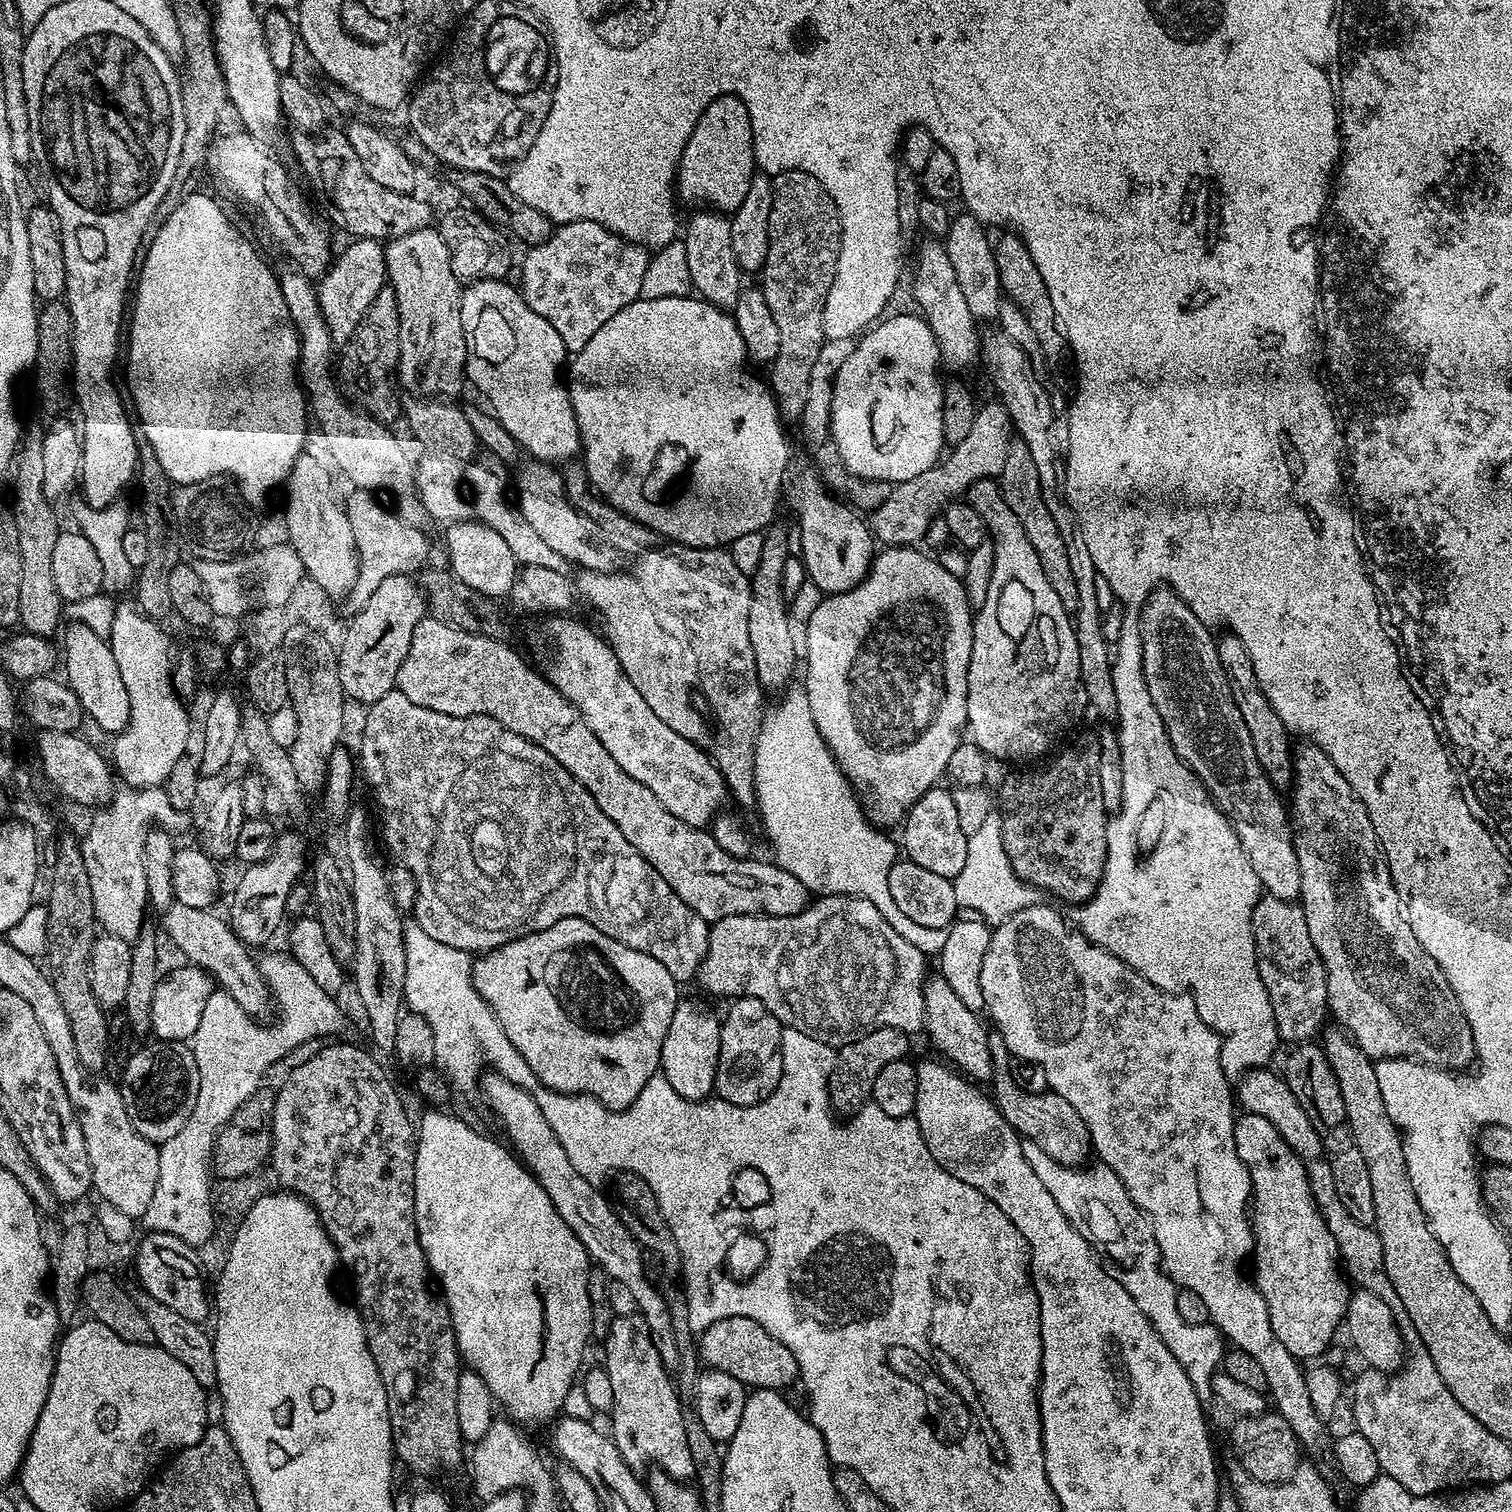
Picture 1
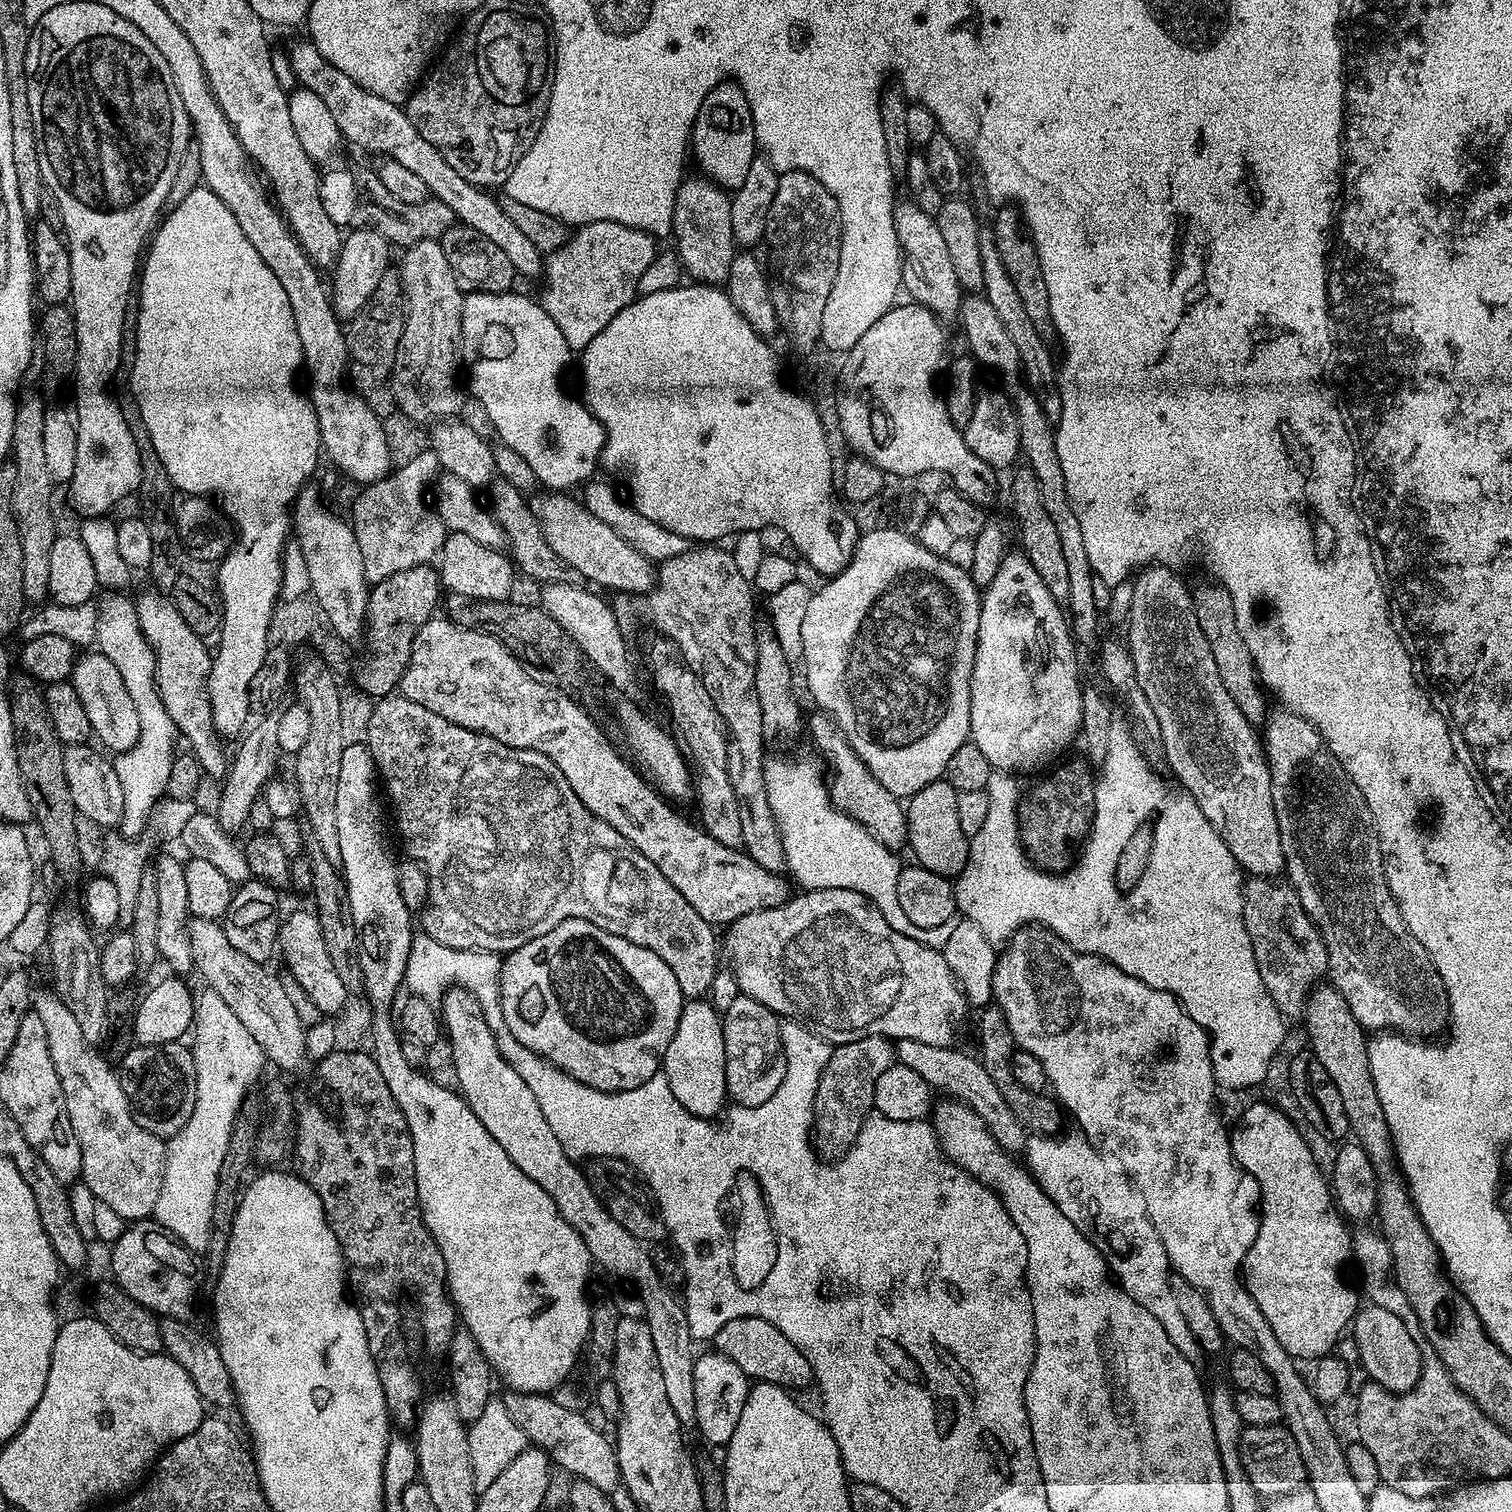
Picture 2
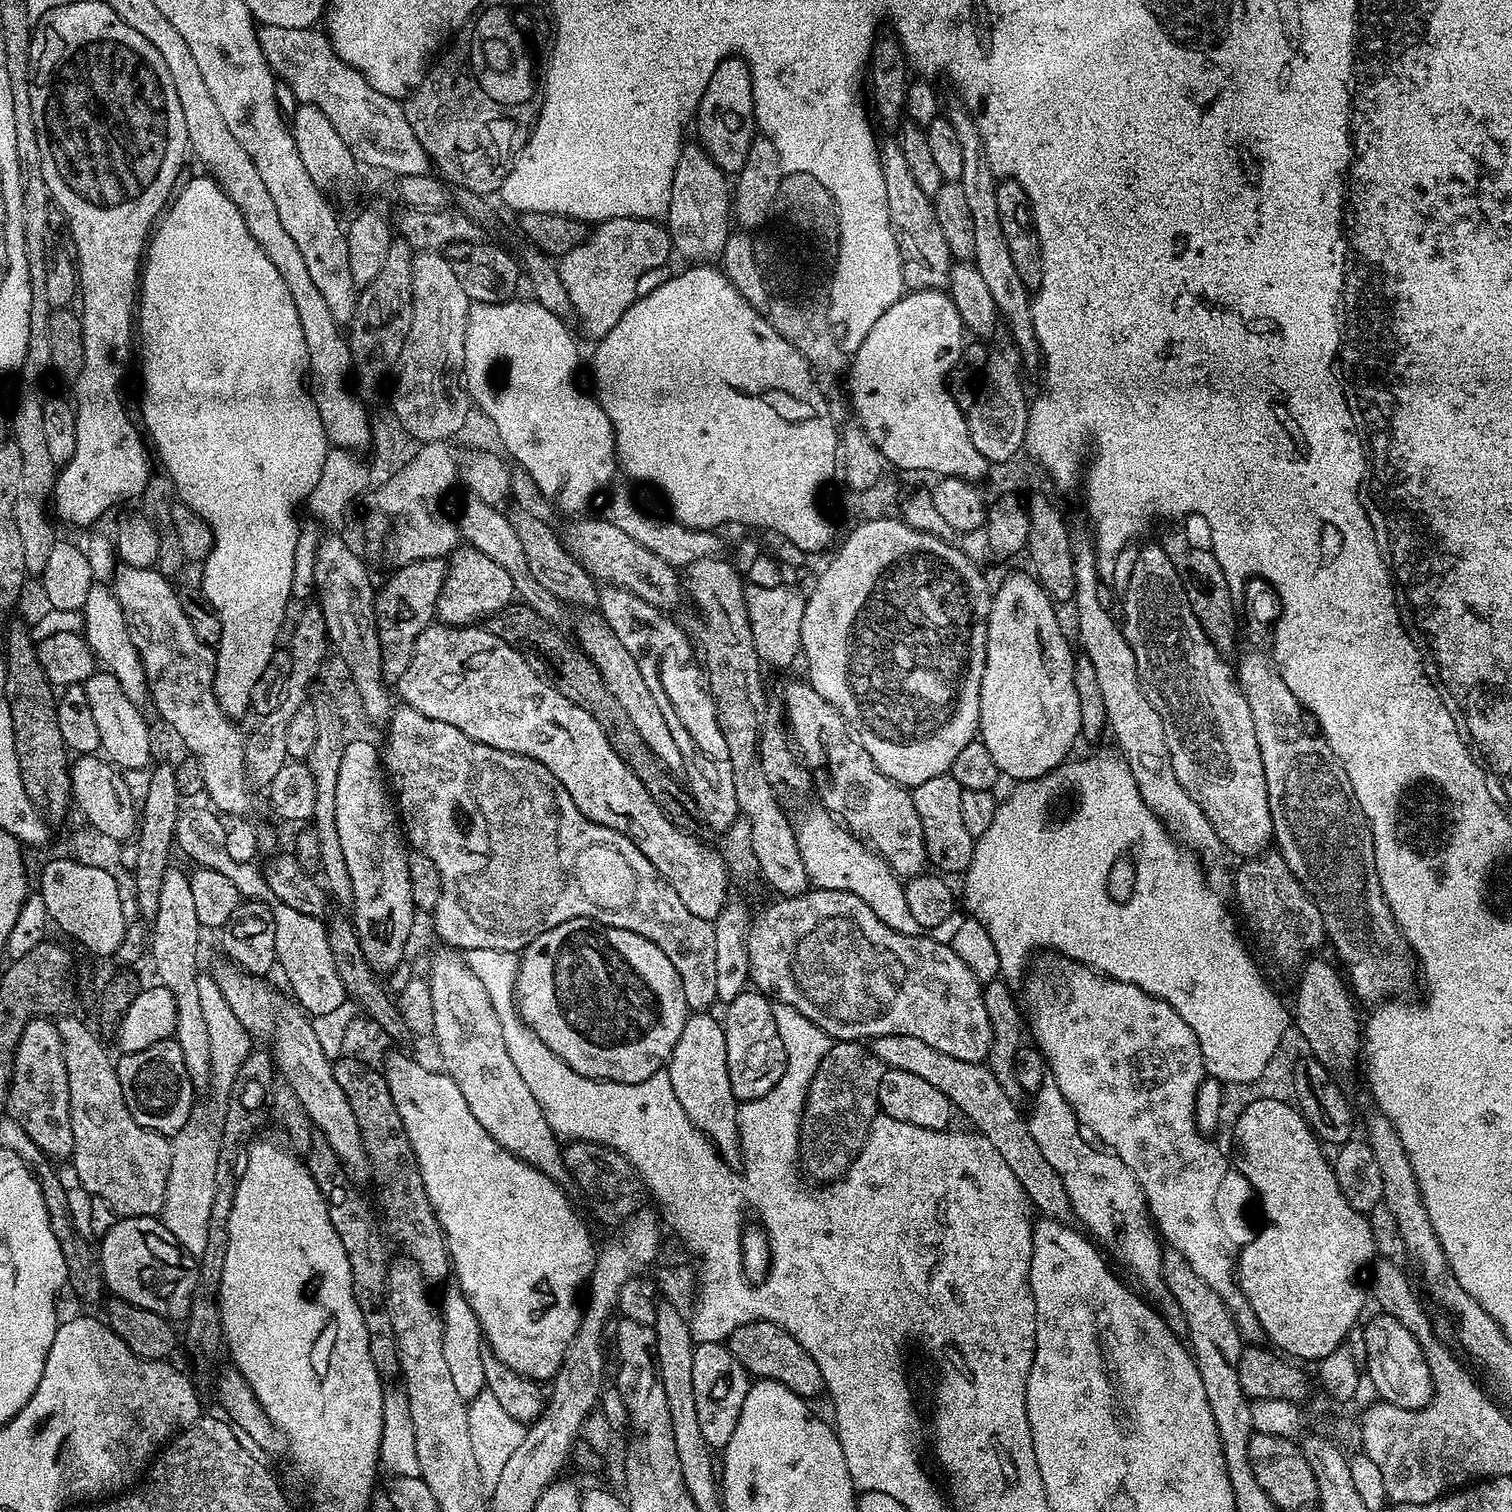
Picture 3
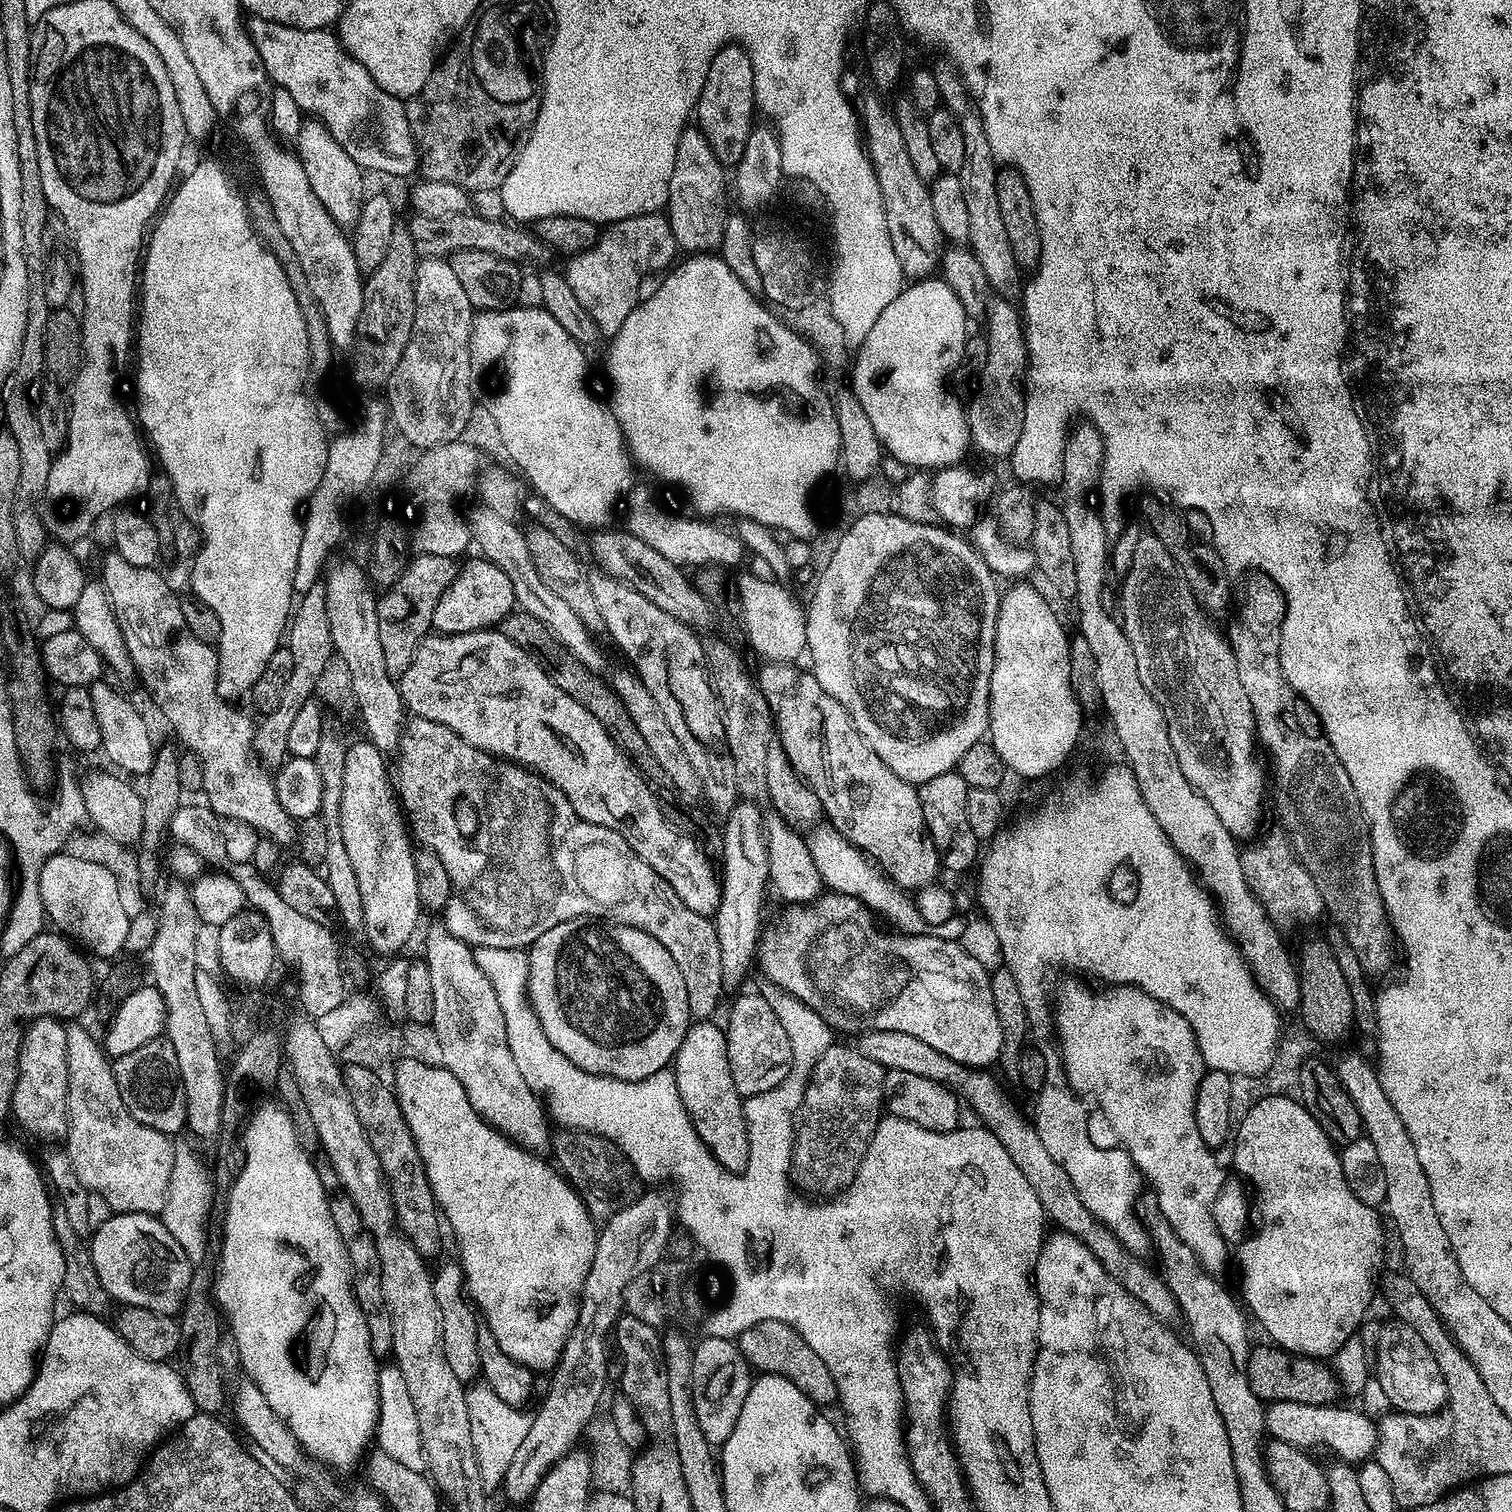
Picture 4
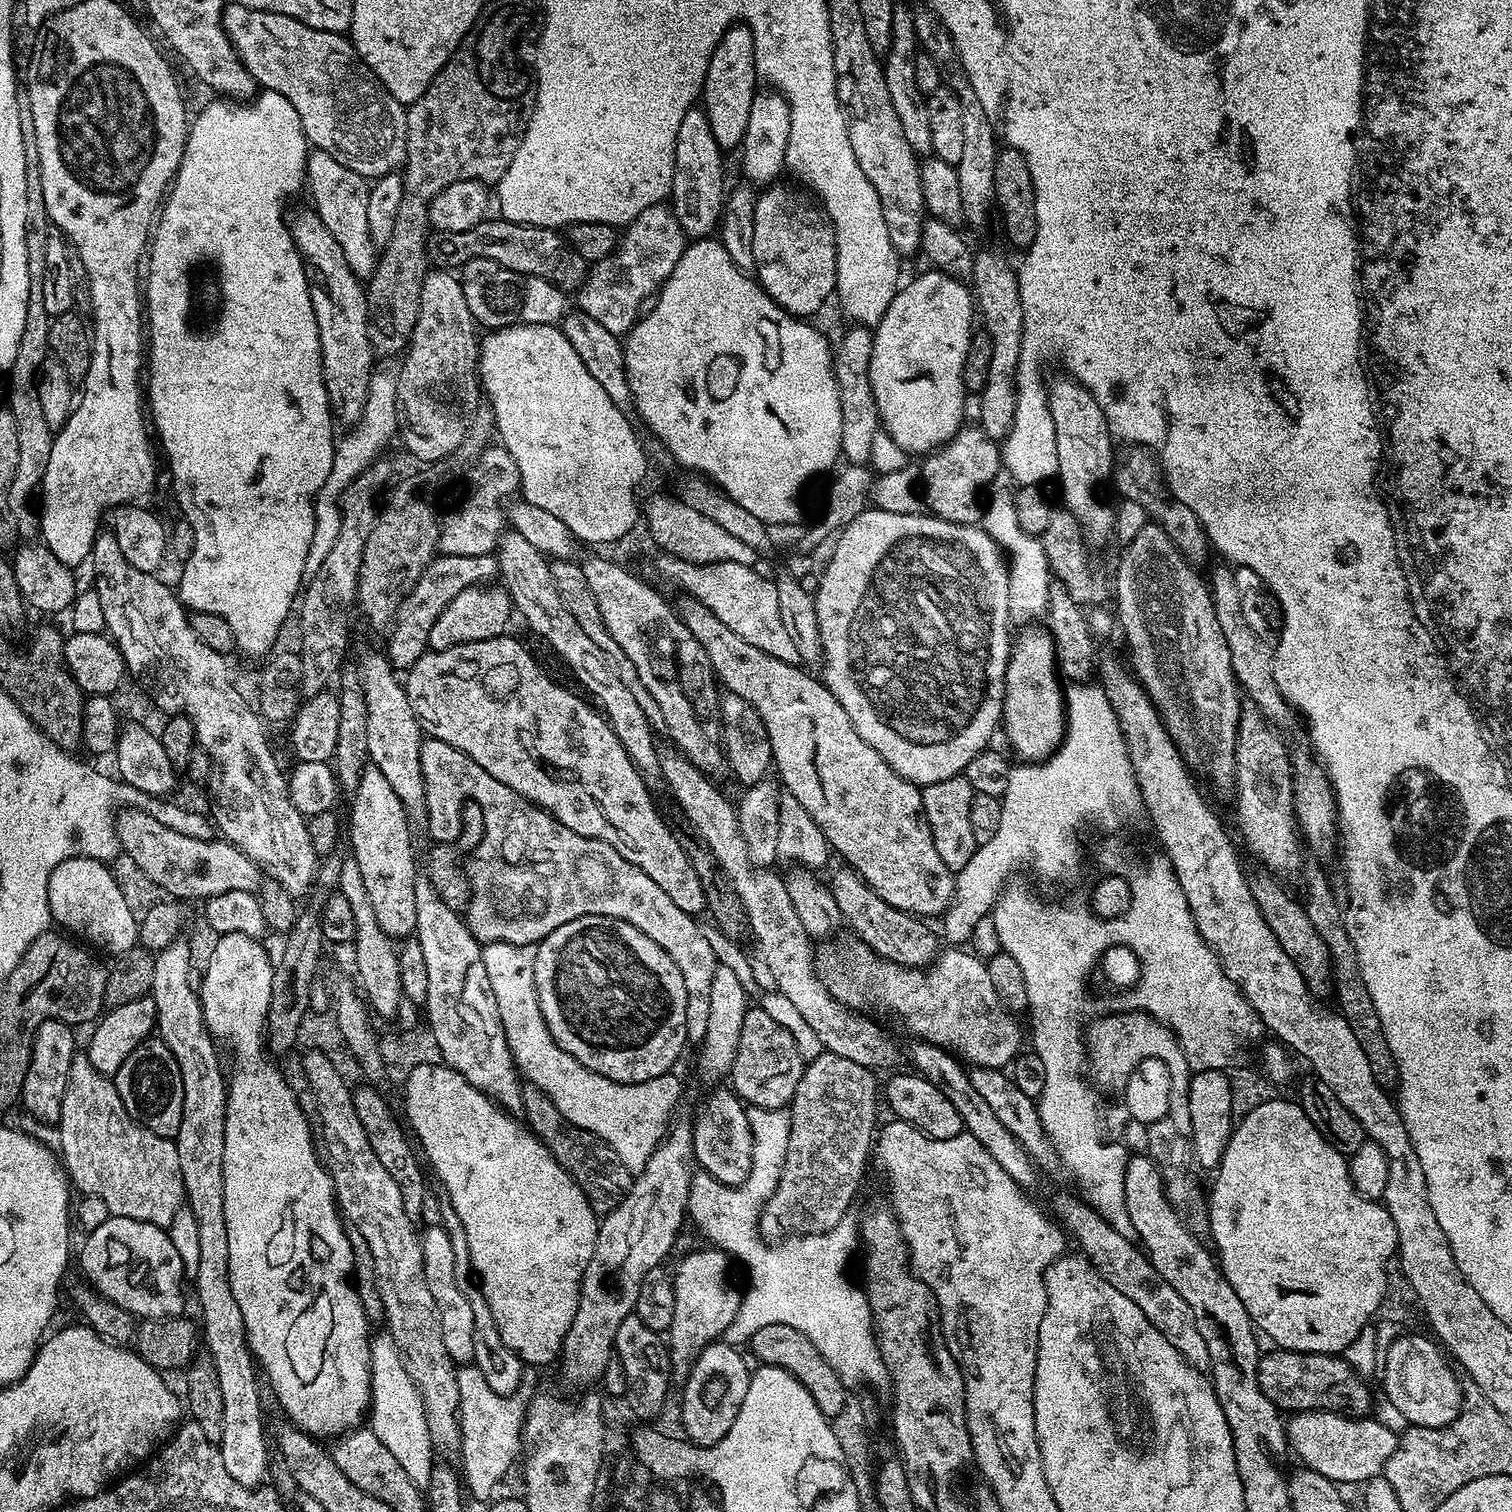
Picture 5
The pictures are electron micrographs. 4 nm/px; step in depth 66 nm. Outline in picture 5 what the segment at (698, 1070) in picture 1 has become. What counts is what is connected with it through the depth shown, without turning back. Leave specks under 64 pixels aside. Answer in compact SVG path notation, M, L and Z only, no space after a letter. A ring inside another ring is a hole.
M716 1086L708 1101L700 1108L692 1124L692 1155L695 1163L708 1172L719 1184L737 1188L750 1178L754 1142L748 1121L748 1108L735 1092Z

